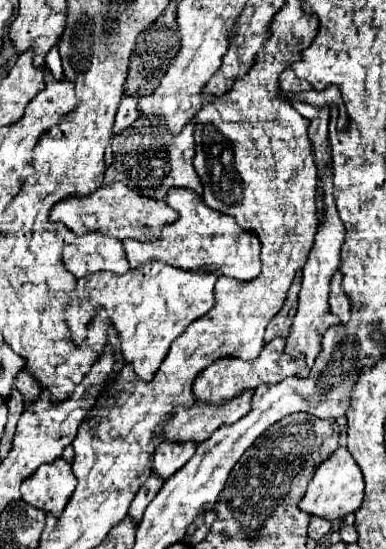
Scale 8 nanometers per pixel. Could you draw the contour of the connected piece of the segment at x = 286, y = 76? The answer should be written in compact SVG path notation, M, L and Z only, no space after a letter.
M286 67L284 69L284 73L280 73L280 89L282 91L286 91L286 93L298 93L298 91L302 91L306 85L304 85L304 81L300 81L294 73L292 73L292 69L290 67Z

